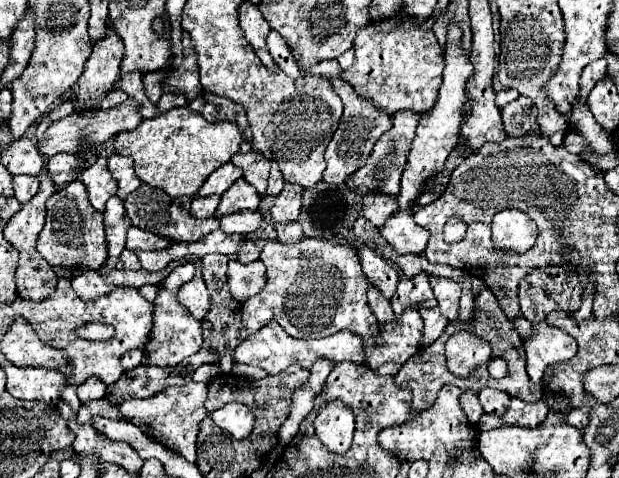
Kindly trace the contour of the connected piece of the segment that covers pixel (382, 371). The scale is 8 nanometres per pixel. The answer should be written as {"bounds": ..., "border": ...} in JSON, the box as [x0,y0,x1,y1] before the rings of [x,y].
{"bounds":[364,311,424,375],"border":[[[404,311],[404,315],[396,321],[396,323],[388,323],[388,327],[380,327],[380,337],[384,339],[382,347],[368,347],[368,343],[364,345],[364,349],[368,351],[368,367],[376,373],[376,375],[396,375],[402,365],[410,359],[420,355],[420,339],[422,339],[422,331],[424,331],[424,323],[418,311]]]}

